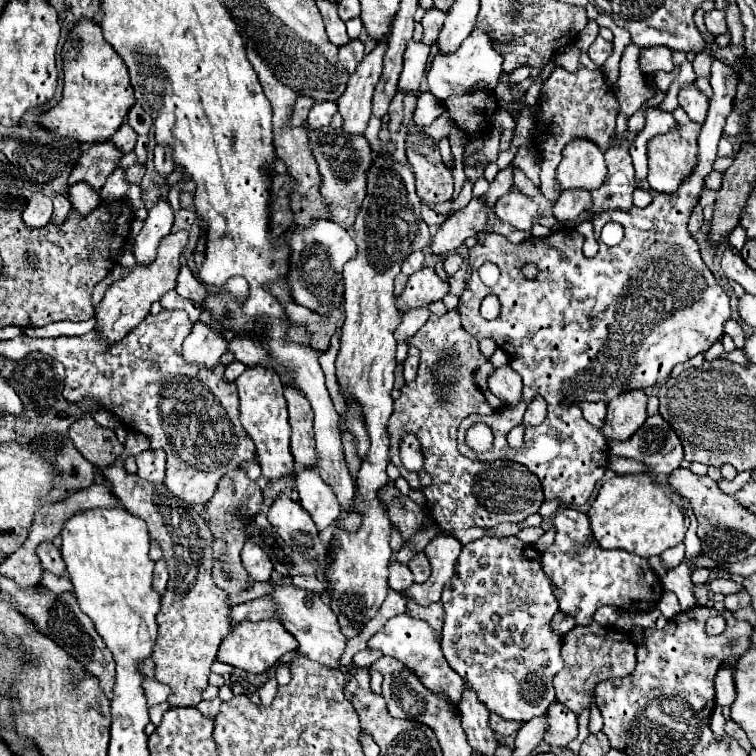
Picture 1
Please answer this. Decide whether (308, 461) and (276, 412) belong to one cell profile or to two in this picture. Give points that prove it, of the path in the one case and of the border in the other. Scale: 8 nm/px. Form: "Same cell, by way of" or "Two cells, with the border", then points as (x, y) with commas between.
Two cells, with the border (285, 387), (284, 398), (287, 402), (289, 421), (292, 427), (290, 450), (298, 470)

